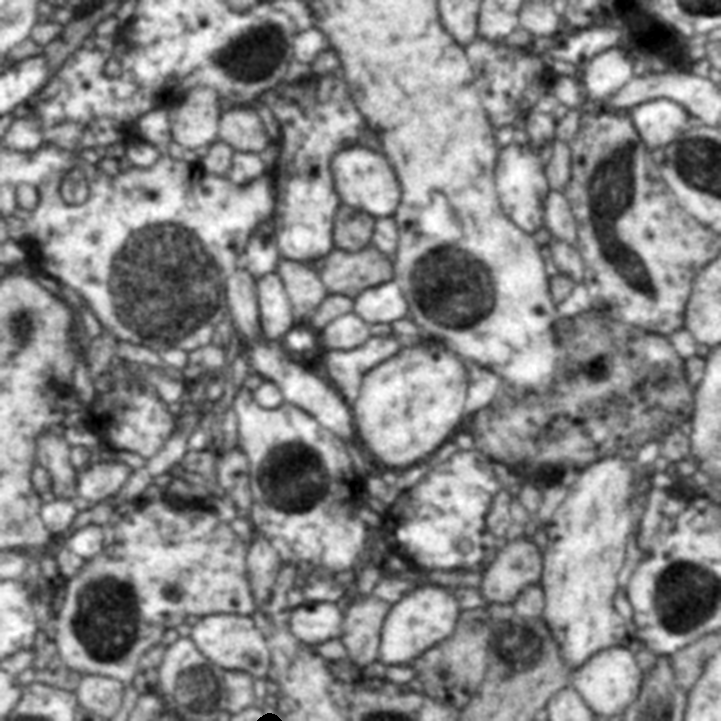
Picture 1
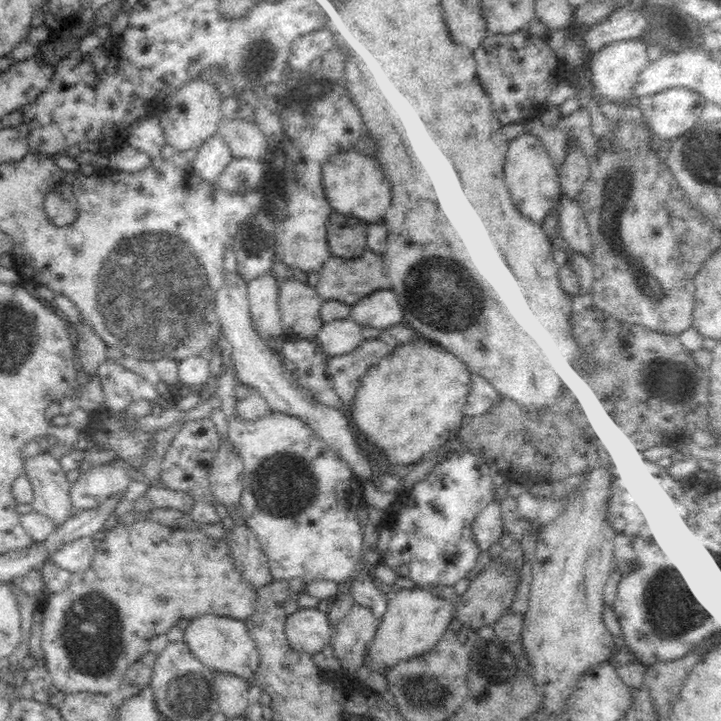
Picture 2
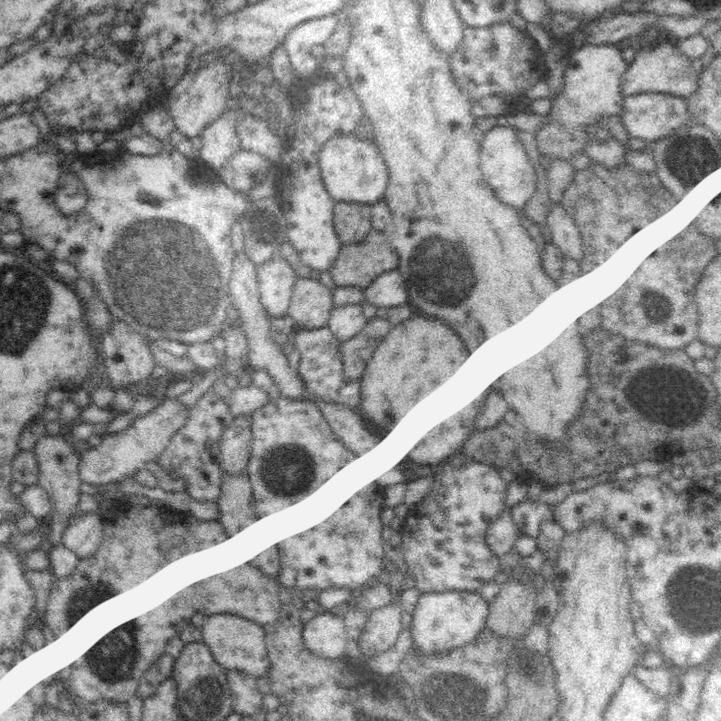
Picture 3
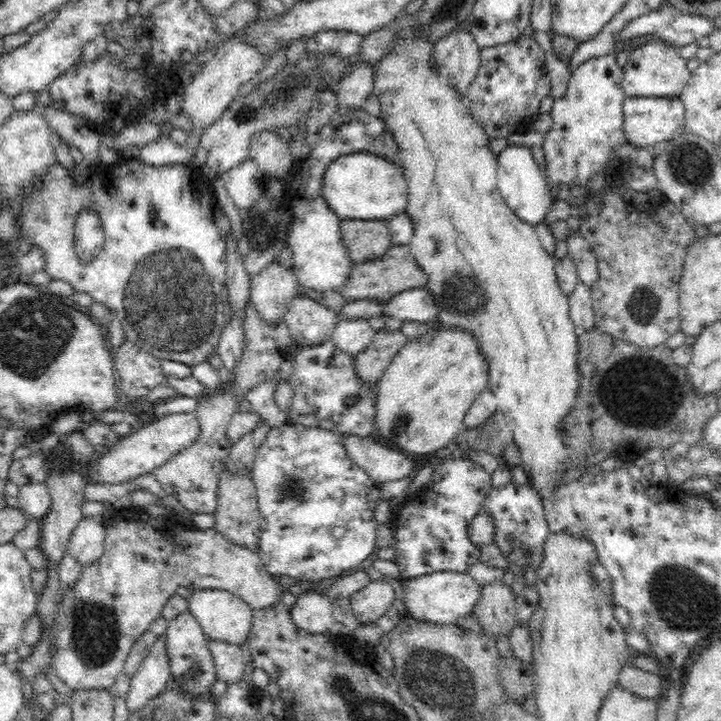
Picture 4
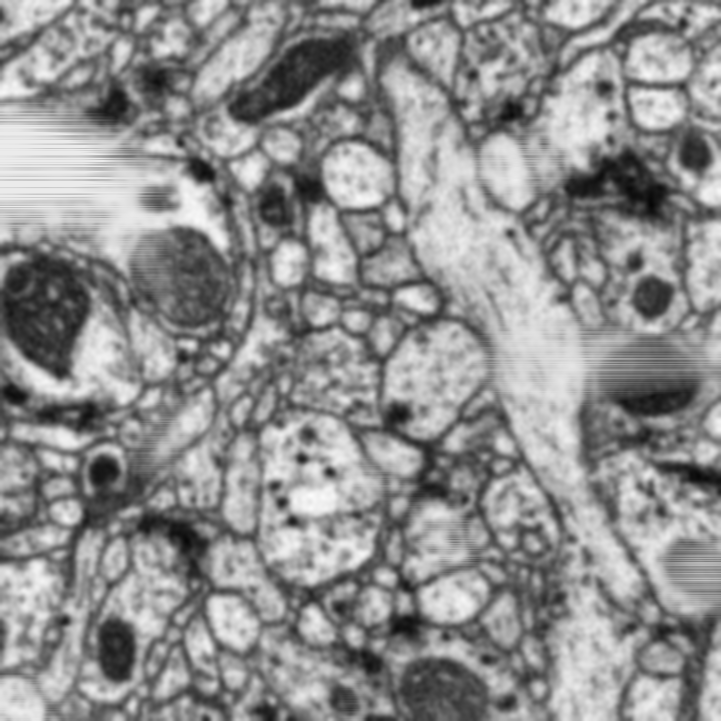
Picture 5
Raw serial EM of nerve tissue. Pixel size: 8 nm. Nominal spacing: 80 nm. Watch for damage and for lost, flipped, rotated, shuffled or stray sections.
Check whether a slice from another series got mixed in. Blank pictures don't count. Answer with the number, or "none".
none

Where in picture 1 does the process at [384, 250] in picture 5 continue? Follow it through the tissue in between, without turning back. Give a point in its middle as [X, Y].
[346, 272]

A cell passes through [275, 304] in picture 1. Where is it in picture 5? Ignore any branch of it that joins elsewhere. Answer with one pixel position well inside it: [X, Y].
[290, 262]

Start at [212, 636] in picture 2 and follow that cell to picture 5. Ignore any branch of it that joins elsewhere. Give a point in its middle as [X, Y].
[235, 622]

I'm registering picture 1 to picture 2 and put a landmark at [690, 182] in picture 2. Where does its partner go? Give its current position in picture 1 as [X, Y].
[681, 188]

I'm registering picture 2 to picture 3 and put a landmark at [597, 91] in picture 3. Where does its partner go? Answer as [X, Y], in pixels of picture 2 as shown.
[618, 89]

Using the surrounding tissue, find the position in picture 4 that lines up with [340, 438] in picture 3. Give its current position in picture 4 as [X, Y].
[346, 456]

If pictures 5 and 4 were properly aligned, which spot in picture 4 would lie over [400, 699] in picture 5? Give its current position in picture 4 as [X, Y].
[398, 684]

